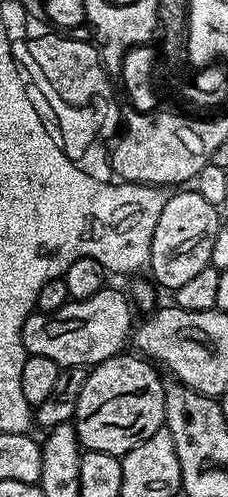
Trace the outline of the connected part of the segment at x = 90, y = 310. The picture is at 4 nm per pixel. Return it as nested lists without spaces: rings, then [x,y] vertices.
[[[105,288],[89,298],[69,300],[58,312],[33,312],[22,328],[22,344],[28,354],[46,356],[46,360],[54,360],[62,368],[91,368],[121,353],[127,342],[129,345],[134,330],[132,314],[133,307],[123,289]]]

